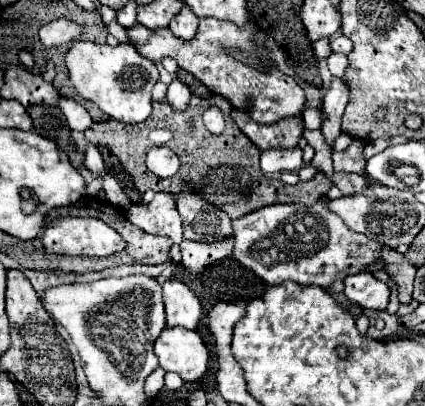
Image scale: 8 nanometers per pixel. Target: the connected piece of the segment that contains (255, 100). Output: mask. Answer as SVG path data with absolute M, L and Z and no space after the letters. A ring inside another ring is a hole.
M200 19L200 27L198 33L194 37L194 41L186 43L178 37L172 35L170 29L146 29L142 25L134 25L128 31L128 39L130 43L136 47L136 51L140 51L140 55L152 59L152 61L160 61L162 57L172 57L178 61L178 65L192 73L198 81L202 81L212 93L224 97L232 107L250 107L250 115L256 123L276 123L280 119L286 117L294 117L302 113L304 107L304 91L298 87L298 83L292 77L282 75L266 57L264 53L264 45L256 47L254 39L256 39L256 27L250 23L248 27L236 27L228 21L218 21L218 19ZM226 47L238 47L238 49L248 49L248 51L256 51L258 55L264 57L266 65L270 67L270 73L262 73L246 63L240 63L236 59L232 59L230 55L224 53Z

